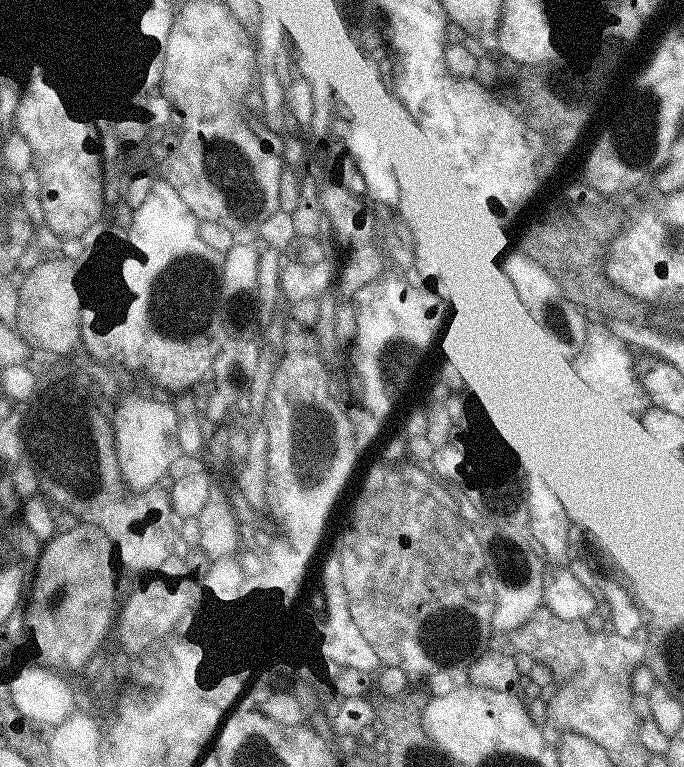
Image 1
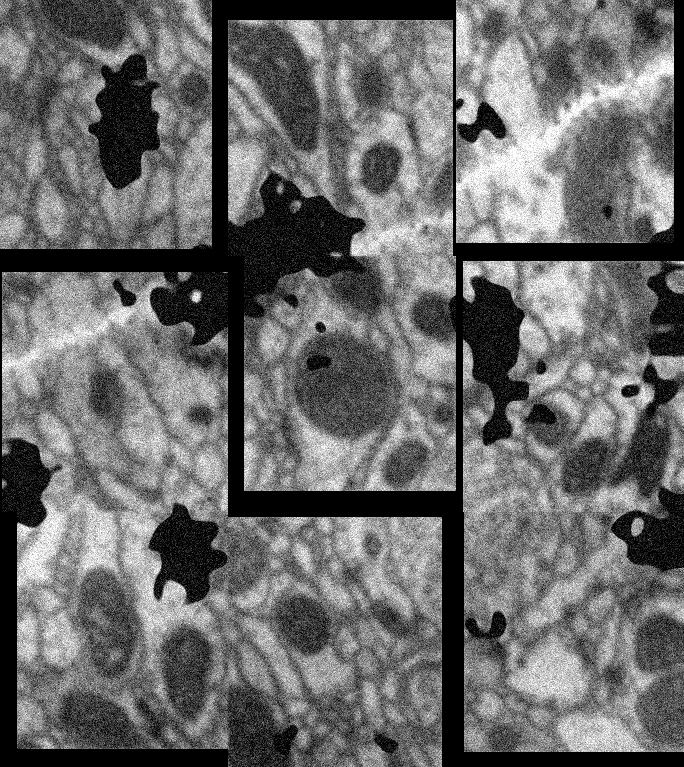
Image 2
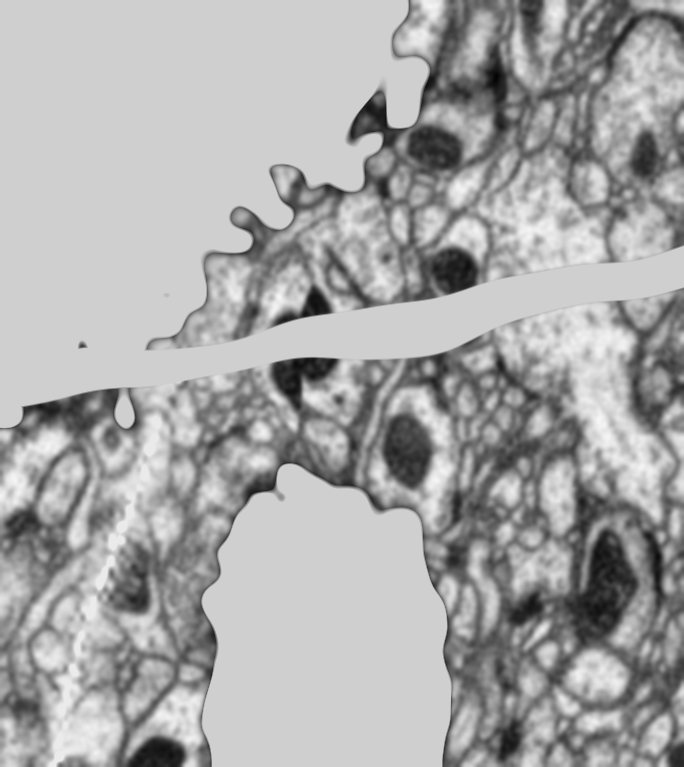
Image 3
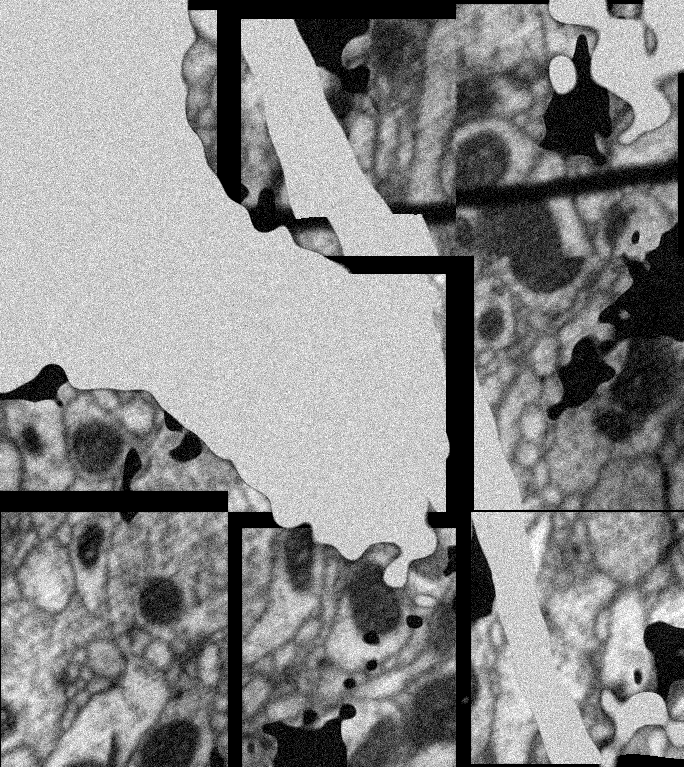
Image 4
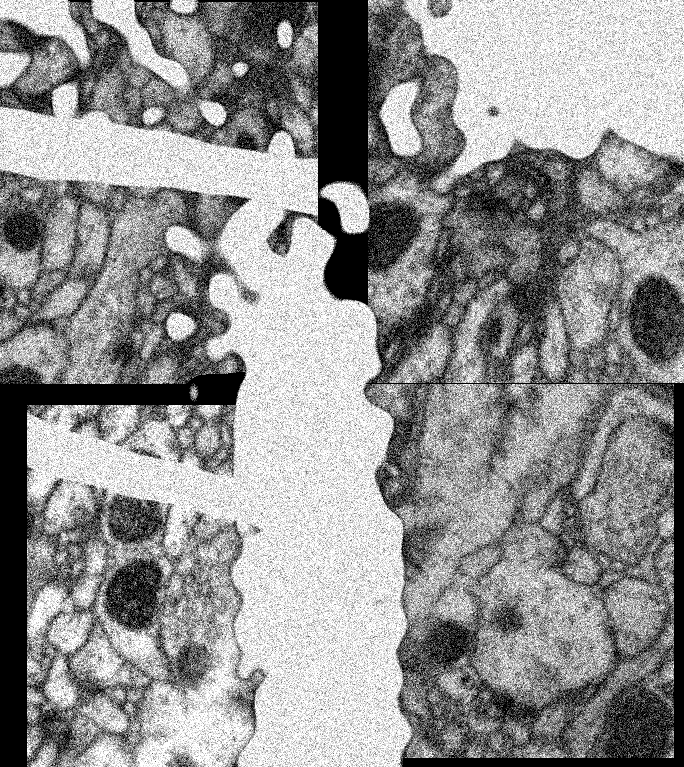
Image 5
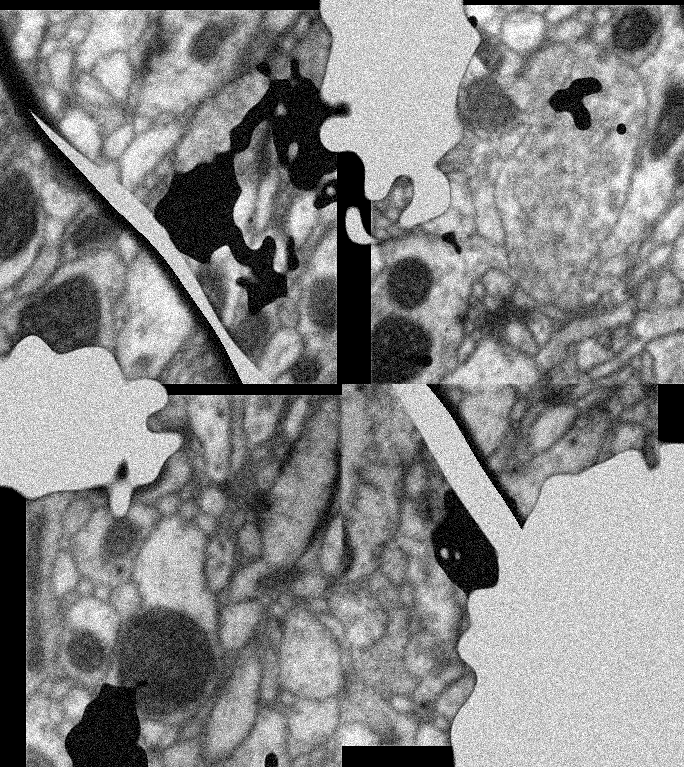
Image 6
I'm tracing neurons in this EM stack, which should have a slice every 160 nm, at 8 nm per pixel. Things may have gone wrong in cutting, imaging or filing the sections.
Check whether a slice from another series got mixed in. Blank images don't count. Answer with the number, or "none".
none

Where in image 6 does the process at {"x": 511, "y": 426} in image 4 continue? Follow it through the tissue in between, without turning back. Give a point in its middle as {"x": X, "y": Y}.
{"x": 116, "y": 29}

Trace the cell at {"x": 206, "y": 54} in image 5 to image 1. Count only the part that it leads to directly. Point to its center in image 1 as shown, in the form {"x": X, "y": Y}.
{"x": 145, "y": 431}

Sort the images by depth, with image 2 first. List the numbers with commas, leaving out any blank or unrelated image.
2, 6, 4, 1, 5, 3

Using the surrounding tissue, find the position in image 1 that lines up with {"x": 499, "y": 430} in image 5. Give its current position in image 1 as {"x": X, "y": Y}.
{"x": 172, "y": 82}

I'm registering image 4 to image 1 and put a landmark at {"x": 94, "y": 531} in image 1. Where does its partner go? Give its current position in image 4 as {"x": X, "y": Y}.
{"x": 625, "y": 472}

